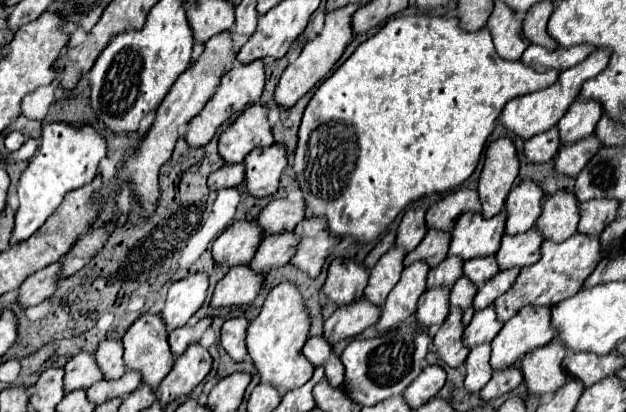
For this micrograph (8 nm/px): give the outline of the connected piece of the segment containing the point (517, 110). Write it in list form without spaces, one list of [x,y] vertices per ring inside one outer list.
[[[596,49],[590,57],[586,57],[576,67],[570,67],[570,69],[562,71],[554,85],[550,85],[550,87],[546,87],[542,91],[528,93],[528,95],[522,95],[522,97],[516,97],[516,99],[508,101],[504,111],[502,111],[502,115],[500,115],[500,125],[506,131],[510,131],[512,135],[516,135],[516,137],[520,137],[524,141],[528,141],[530,137],[534,137],[538,133],[548,131],[550,127],[554,127],[562,119],[562,115],[570,107],[570,103],[580,95],[582,83],[592,79],[592,77],[596,77],[608,65],[608,57],[610,57],[610,53],[606,49]]]

